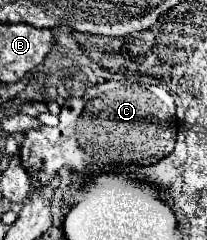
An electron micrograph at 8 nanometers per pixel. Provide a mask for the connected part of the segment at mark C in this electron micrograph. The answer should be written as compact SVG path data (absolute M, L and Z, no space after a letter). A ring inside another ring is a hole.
M116 79L102 81L96 87L90 87L80 99L70 97L64 101L58 129L46 125L30 129L24 135L24 143L20 147L20 161L28 175L40 185L48 185L62 167L82 171L88 163L126 163L124 157L130 155L138 157L138 163L142 165L156 163L166 157L176 145L178 129L174 113L174 97L164 87ZM82 107L86 107L90 123L86 123L86 129L76 129L78 115L84 115ZM74 115L76 127L72 127Z

